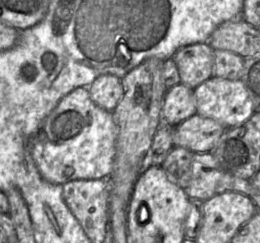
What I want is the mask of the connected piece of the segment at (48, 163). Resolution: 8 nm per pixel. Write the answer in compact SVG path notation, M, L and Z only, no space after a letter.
M80 87L62 98L44 120L32 140L32 158L40 175L52 184L108 179L113 171L117 136L113 113L97 106L89 90Z

